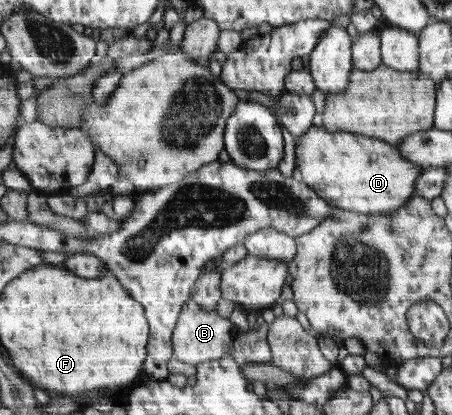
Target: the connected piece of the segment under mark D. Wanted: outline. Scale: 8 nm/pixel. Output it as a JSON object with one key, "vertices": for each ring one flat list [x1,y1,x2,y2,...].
{"vertices":[[311,127,305,135,294,139,295,165,299,170,299,179,313,188,323,199,332,206,351,210,362,214,385,214,385,212,397,211,407,201,415,196,417,179,423,173,423,166,407,160,398,144,392,144,375,137,367,137,361,134,337,131,329,133,324,127]]}

